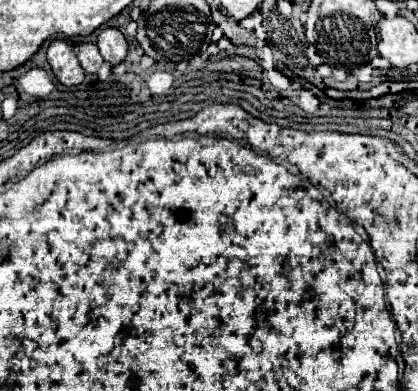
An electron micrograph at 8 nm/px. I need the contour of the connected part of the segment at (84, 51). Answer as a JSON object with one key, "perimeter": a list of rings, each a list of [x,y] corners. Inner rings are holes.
{"perimeter":[[[80,44],[78,46],[78,60],[80,60],[80,64],[82,64],[82,68],[86,70],[86,72],[96,72],[100,66],[102,66],[102,56],[100,56],[100,52],[98,52],[98,46],[96,44]]]}

